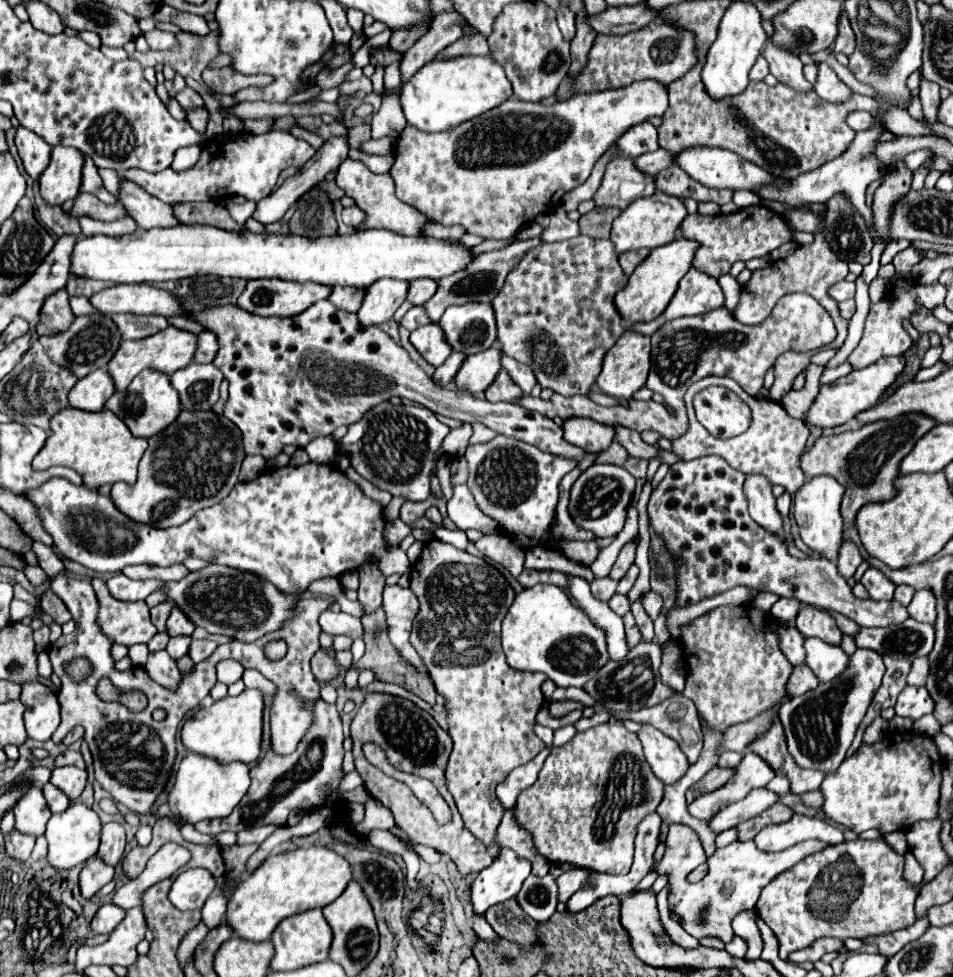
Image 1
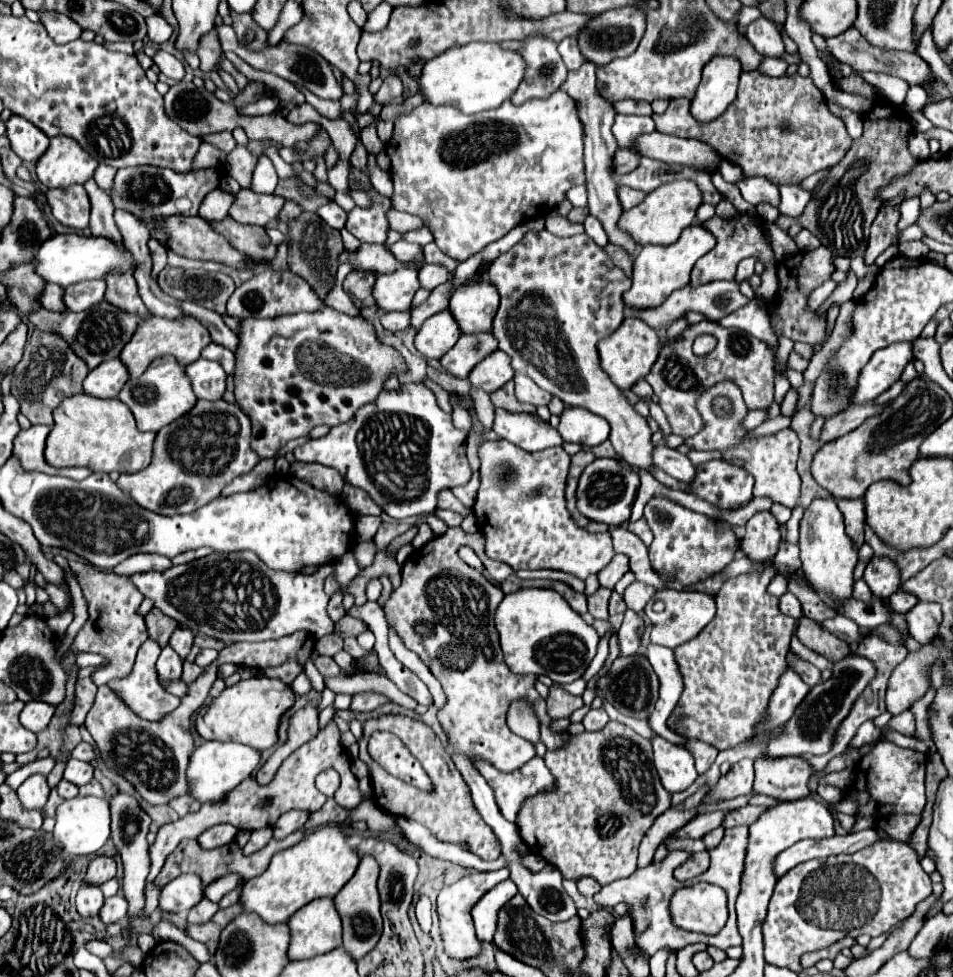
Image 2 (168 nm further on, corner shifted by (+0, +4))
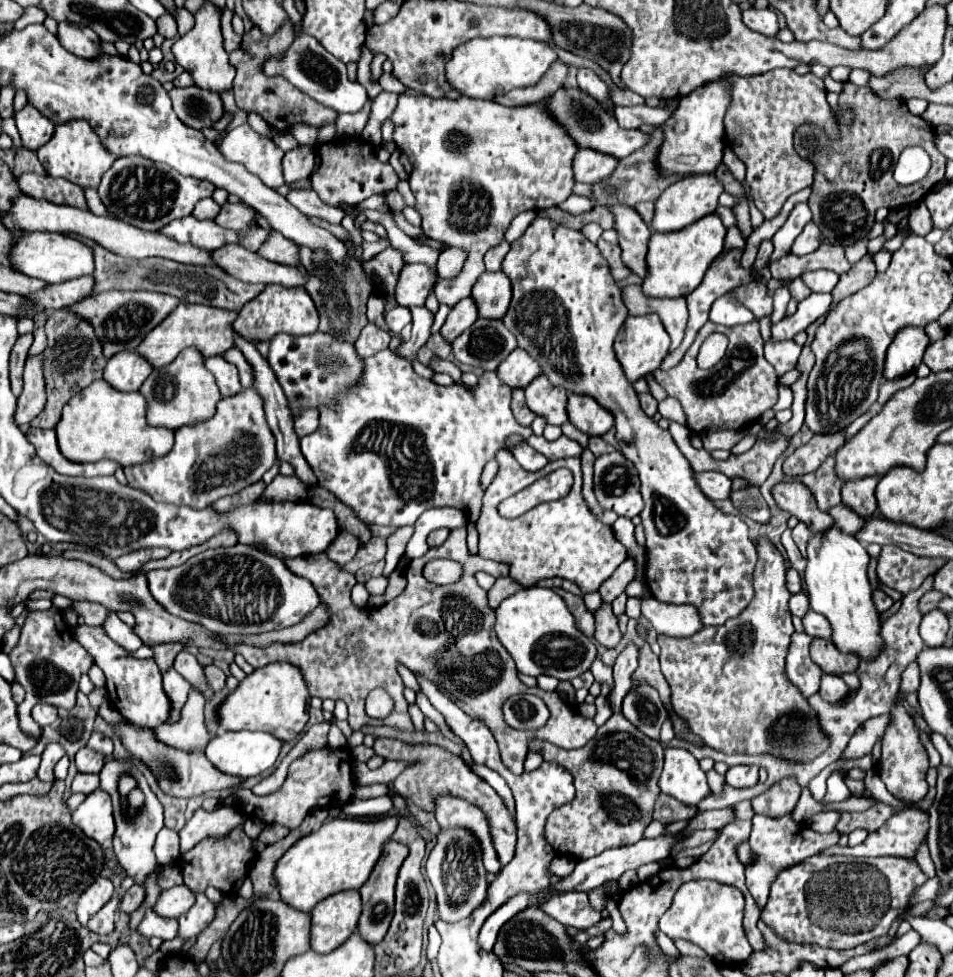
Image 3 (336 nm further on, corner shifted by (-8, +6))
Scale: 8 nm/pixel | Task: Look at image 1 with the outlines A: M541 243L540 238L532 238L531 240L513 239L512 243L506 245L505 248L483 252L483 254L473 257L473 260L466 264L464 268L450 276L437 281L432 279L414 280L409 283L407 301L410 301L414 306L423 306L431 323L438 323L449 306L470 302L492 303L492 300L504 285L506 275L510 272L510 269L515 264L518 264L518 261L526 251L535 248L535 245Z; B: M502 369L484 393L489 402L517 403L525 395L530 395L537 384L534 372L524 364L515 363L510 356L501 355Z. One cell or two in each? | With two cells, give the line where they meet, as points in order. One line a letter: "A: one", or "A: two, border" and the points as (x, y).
A: two, border (437, 281), (435, 291), (423, 305)
B: two, border (502, 369), (513, 381), (525, 394)

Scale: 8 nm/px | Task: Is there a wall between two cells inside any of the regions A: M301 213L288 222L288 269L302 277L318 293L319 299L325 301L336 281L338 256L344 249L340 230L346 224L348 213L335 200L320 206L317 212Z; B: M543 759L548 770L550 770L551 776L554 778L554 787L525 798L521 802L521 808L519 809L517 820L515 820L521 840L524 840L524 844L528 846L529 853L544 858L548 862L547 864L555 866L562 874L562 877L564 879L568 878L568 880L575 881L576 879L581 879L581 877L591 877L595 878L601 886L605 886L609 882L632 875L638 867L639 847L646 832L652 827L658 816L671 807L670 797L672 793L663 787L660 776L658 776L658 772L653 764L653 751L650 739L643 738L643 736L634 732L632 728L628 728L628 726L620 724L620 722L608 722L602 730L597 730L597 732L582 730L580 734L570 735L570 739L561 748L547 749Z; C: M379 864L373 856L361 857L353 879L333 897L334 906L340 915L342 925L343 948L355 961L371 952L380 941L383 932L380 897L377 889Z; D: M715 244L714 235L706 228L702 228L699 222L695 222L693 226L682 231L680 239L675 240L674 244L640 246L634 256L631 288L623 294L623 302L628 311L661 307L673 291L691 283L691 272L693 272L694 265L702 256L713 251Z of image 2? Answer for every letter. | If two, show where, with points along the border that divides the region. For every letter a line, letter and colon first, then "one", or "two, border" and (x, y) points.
A: two, border (317, 212), (330, 226), (336, 227), (339, 230)
B: one
C: one
D: one

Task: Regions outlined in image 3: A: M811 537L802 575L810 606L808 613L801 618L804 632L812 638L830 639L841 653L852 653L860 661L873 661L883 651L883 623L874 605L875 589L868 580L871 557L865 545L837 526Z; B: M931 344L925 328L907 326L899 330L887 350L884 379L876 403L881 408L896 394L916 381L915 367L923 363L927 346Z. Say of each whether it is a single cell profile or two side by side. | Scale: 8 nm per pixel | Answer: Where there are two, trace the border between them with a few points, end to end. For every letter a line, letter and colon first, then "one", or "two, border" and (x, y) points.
A: two, border (810, 609), (820, 613), (825, 618), (829, 624), (830, 638)
B: two, border (914, 371), (891, 380), (885, 380)

